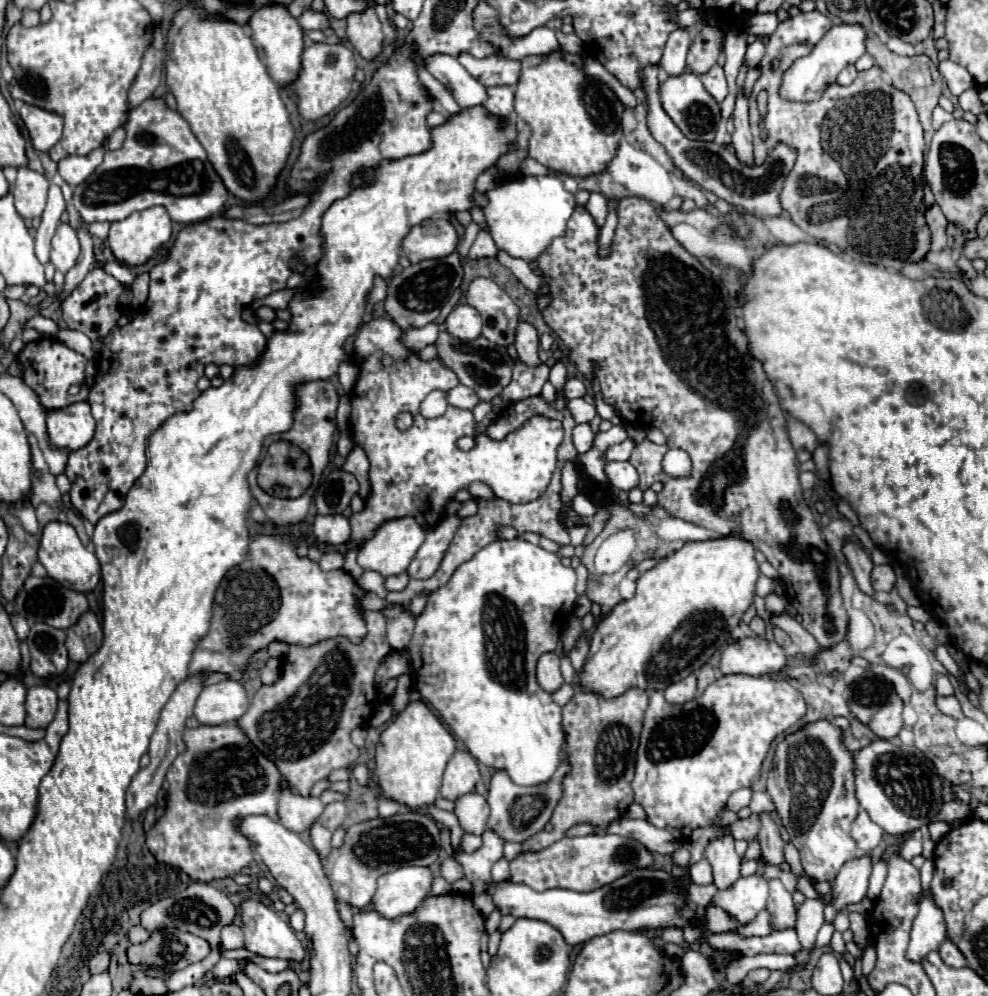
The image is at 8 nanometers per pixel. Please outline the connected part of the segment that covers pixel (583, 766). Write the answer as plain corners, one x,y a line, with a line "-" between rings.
628,688
616,698
602,698
596,692
578,690
574,698
562,708
562,726
566,732
566,750
570,754
572,770
564,780
562,800
550,818
554,830
530,836
522,844
524,852
538,852
548,848
574,824
588,822
606,828
612,820
620,818
622,812
626,814
628,806
634,802
630,784
634,778
636,748
646,708
648,692
642,688

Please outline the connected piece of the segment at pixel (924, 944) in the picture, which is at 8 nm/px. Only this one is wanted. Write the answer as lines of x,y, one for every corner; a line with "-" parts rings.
926,860
920,868
922,874
922,890
924,898
920,902
920,912
912,924
912,936
910,946
906,952
906,958
910,960
922,960
928,952
938,950
938,946
948,938
946,934
946,922
942,910
934,904
932,892
930,892
930,880
934,874
934,862

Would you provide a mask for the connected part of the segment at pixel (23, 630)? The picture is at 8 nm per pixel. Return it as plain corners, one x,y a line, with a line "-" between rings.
12,614
10,618
12,618
12,626
14,626
14,630
16,630
18,638
20,638
20,640
24,640
24,638
28,636
28,632
30,632
30,626
28,626
26,618
22,618
22,616
18,616
18,614

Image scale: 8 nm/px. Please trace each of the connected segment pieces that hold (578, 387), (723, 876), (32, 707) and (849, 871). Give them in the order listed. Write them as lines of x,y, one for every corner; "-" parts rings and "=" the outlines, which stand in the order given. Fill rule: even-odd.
568,378
566,386
564,386
564,394
566,394
568,400
580,398
580,396
584,396
586,392
588,392
588,388
586,388
586,384
584,384
580,378
=
714,824
722,836
708,842
704,858
712,864
714,884
722,890
740,878
740,856
734,852
734,838
728,834
726,826
=
30,688
26,696
26,726
28,728
48,728
54,720
58,696
52,688
=
868,854
848,860
833,881
832,899
824,908
824,919
834,922
836,914
849,904
862,902
868,890
868,878
872,872
872,858

